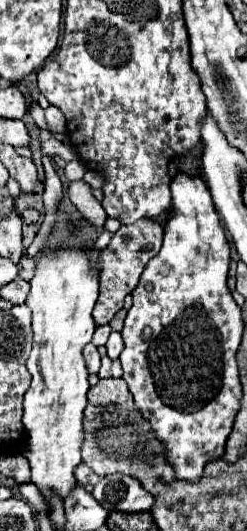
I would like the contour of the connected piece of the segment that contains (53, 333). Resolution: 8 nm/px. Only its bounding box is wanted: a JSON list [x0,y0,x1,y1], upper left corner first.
[23,249,99,511]

